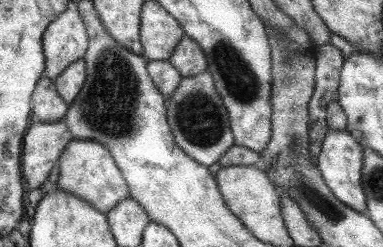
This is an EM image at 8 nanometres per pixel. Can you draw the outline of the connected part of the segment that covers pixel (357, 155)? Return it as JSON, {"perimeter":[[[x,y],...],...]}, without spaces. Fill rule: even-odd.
{"perimeter":[[[329,129],[317,157],[318,167],[330,190],[347,207],[367,215],[367,198],[362,186],[363,150],[362,145],[347,131]]]}

